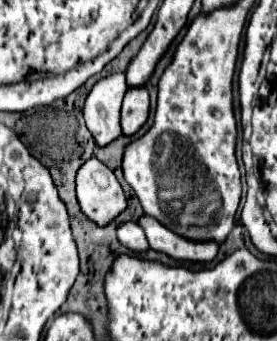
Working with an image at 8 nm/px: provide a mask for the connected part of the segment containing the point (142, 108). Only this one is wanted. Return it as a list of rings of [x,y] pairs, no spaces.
[[[130,87],[124,95],[120,123],[124,135],[134,135],[148,119],[150,109],[150,97],[144,87]]]

